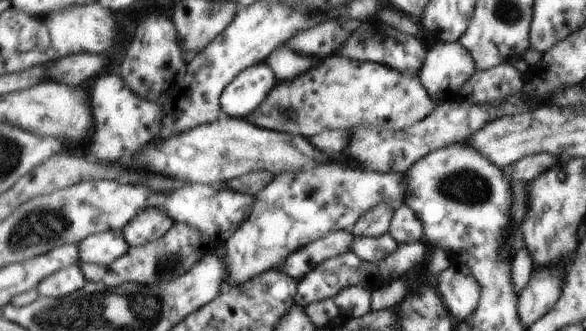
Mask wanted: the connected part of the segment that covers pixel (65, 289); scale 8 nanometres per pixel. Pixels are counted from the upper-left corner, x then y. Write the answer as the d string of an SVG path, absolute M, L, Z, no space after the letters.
M77 263L57 271L51 277L44 278L37 289L41 296L61 298L81 290L85 282L84 274Z

